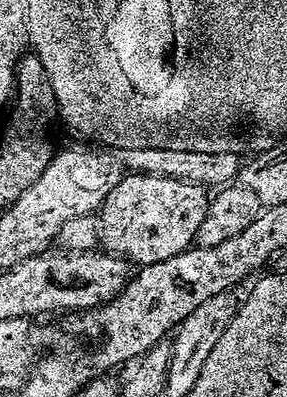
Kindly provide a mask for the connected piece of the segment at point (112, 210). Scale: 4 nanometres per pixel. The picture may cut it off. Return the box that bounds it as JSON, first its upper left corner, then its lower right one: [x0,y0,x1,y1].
[101,173,209,266]

